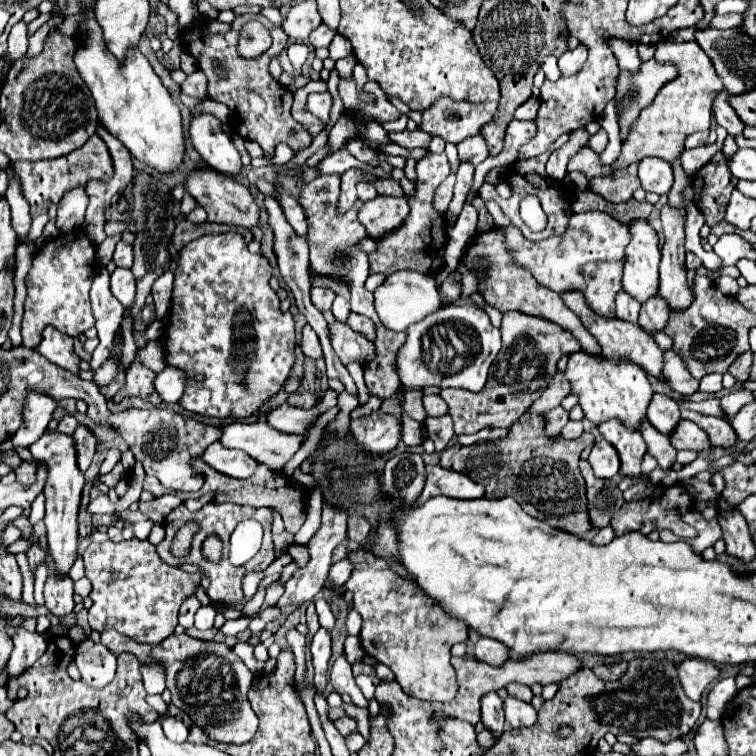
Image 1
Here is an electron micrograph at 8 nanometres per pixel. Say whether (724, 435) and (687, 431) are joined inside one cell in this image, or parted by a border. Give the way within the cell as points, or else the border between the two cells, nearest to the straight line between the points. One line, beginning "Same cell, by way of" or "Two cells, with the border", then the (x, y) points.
Two cells, with the border (681, 419), (686, 419), (695, 422), (698, 426), (700, 426), (700, 428), (704, 430), (704, 432), (706, 432), (706, 434), (708, 435), (712, 448)

